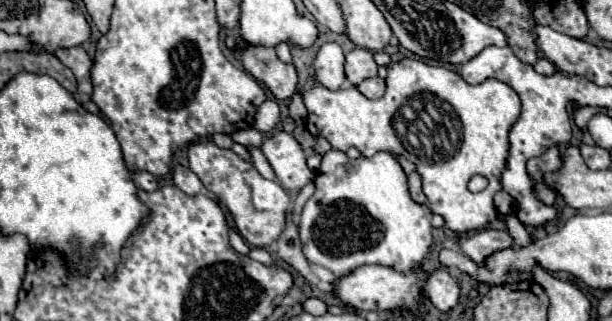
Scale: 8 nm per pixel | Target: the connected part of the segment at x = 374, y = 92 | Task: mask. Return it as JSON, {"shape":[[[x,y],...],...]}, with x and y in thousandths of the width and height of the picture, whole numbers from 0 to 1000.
{"shape":[[[619,237],[600,243],[596,255],[583,262],[583,274],[587,274],[587,287],[590,287],[593,299],[600,299],[600,305],[623,305],[623,299],[629,293],[629,249],[619,243]]]}

